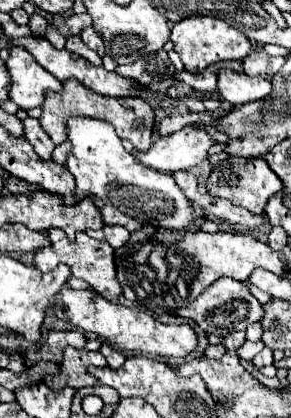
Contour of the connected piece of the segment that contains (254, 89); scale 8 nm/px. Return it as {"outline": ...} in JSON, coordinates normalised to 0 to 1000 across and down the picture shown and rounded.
{"outline":[[[759,163],[746,177],[746,211],[787,249],[821,254],[924,230],[931,196],[911,187],[863,187],[835,172]]]}

